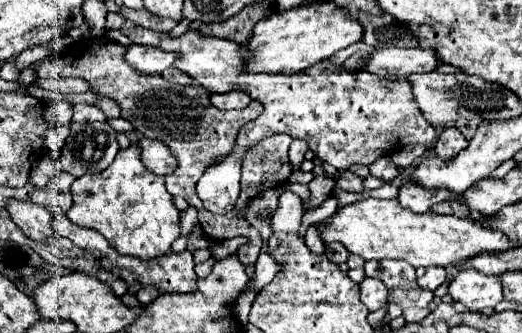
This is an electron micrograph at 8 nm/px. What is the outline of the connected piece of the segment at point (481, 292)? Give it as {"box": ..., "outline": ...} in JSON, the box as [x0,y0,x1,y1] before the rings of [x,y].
{"box":[448,270,504,312],"outline":[[[478,270],[458,272],[456,278],[452,278],[448,284],[448,294],[474,312],[480,312],[488,306],[496,306],[504,300],[500,276],[480,274]]]}

